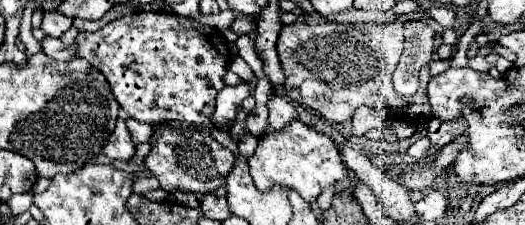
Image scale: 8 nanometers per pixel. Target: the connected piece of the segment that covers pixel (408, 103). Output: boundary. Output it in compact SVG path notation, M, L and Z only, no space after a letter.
M402 16L382 22L358 24L304 24L296 22L284 26L278 36L278 58L286 76L286 96L320 112L326 120L346 122L354 116L356 108L370 106L384 120L408 120L426 124L432 120L432 108L426 96L430 68L420 70L420 88L414 96L406 98L392 86L392 74L404 50Z

